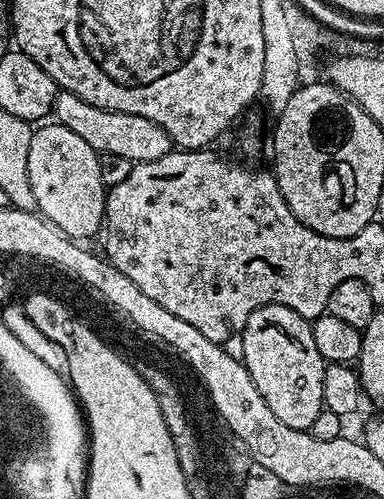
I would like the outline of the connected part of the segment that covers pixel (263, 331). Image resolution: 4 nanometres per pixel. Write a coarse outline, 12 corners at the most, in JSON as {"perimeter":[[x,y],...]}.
{"perimeter":[[267,304],[239,357],[287,428],[312,431],[327,364],[310,319]]}

